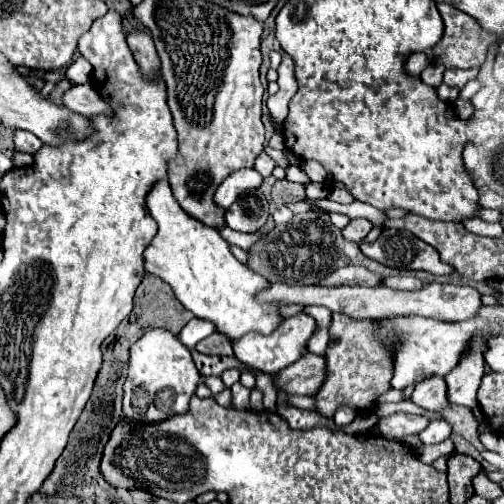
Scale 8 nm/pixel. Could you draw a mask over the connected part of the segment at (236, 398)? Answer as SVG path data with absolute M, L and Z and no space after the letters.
M235 382L230 389L231 406L235 410L247 410L249 408L249 388L245 388L241 382Z

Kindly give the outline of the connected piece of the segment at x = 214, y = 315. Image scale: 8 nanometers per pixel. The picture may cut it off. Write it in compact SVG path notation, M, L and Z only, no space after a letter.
M167 180L155 182L145 200L149 214L159 226L155 238L143 252L145 270L167 282L173 288L177 300L187 310L191 310L197 318L211 320L217 326L217 332L229 334L233 342L251 330L261 334L273 332L283 320L277 312L281 306L261 304L255 300L255 294L269 286L269 282L251 268L243 266L231 254L229 244L221 238L219 232L191 218L173 198Z

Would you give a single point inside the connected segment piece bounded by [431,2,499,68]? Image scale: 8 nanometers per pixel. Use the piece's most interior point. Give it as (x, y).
(464, 45)

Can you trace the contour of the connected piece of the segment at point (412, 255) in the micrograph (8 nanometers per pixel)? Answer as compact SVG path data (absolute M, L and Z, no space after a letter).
M383 230L373 244L361 244L361 252L395 270L425 270L451 274L455 268L439 260L439 252L407 230Z

